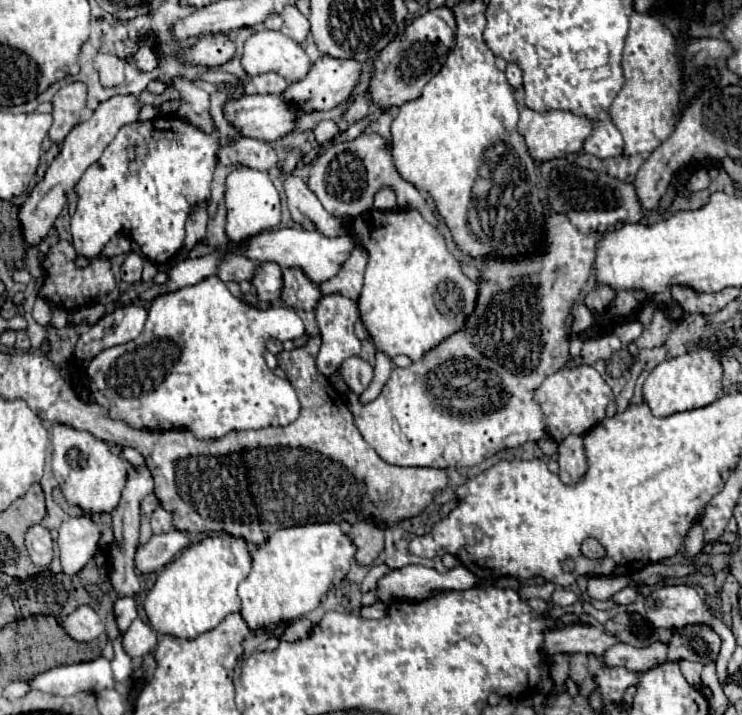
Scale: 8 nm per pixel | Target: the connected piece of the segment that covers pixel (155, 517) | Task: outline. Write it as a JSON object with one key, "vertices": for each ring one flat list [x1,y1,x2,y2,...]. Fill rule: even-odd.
{"vertices":[[156,507,156,511,152,513,152,521,150,523,153,534,160,534,162,531,164,531,164,533,172,531,172,529,174,529,172,517,174,517,174,515,172,515,170,511,166,511,166,509,162,509,162,507]]}

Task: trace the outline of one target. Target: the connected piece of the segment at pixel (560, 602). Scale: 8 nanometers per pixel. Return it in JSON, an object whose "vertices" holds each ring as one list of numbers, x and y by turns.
{"vertices":[[557,587,551,596,551,601,555,606,565,607,574,604,578,597,567,588]]}

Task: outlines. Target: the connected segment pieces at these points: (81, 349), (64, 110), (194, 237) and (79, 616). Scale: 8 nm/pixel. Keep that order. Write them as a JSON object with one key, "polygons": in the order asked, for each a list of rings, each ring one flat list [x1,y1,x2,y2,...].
{"polygons":[[[142,305,114,309,112,313,104,315,96,325,92,325,90,331,80,335,76,343,76,357,80,361,90,361,108,347,136,339,144,329,146,319,148,309]],[[70,83,56,91,52,99,54,123,50,127,50,141,62,143,64,137,72,131,78,123,82,109,86,107,86,85,84,83]],[[198,201,196,209,190,213,188,223,186,223,186,247,192,249,196,243,200,243,206,235,206,221,208,221,208,213,206,213,206,201]],[[82,605,66,617,64,629,74,641,92,641,100,633,104,633,104,623,92,607]]]}

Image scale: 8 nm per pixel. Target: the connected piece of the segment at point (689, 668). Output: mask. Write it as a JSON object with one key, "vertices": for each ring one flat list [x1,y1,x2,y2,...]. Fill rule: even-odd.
{"vertices":[[680,661,680,671,682,671,682,675,686,677,686,681,688,681,688,683,692,683,692,687,696,687,696,689,700,689,700,687,702,687,702,679,700,679,702,665,700,665,700,663]]}

